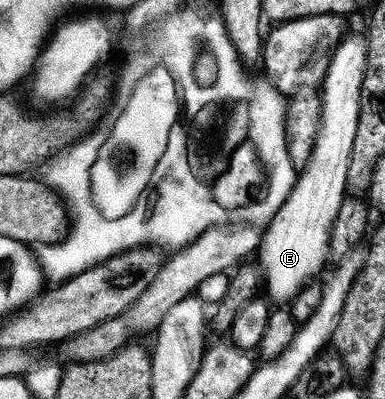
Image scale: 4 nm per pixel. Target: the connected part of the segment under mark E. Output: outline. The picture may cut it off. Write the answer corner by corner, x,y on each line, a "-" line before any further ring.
361,38
344,40
332,54
329,70
321,89
322,112
319,139
316,140
315,151
312,152
308,166
298,176
292,194
272,218
263,235
261,243
261,261
259,260
264,282
267,284
268,296
274,302
292,302
293,296
308,284
329,261
330,232
339,208
348,194
347,170
350,167
351,150
355,145
355,134
358,131
358,117
361,114
362,83
365,79
366,55
368,44

